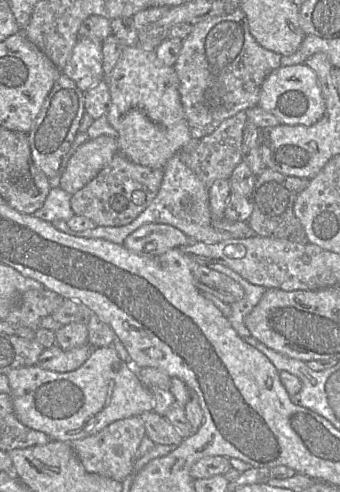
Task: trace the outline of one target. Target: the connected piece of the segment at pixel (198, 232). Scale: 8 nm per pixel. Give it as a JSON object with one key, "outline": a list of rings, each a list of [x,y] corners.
{"outline":[[[191,139],[180,152],[172,156],[164,167],[164,178],[157,196],[152,203],[131,223],[120,227],[96,226],[85,231],[73,231],[66,221],[56,220],[53,225],[59,231],[81,238],[104,239],[116,244],[122,244],[124,240],[136,229],[144,224],[169,224],[181,230],[191,242],[218,243],[233,239],[234,236],[227,230],[221,230],[219,223],[212,222],[209,209],[208,186],[206,186],[195,173],[184,163],[181,152],[193,150],[200,139]]]}

